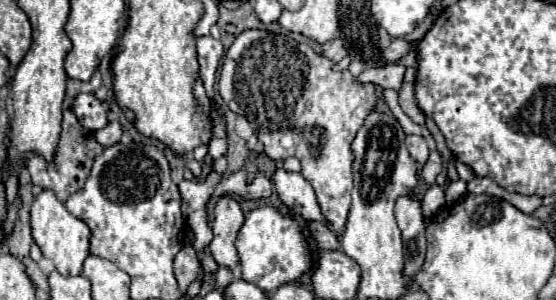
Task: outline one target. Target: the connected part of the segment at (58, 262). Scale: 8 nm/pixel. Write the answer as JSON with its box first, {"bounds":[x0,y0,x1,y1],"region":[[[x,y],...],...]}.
{"bounds":[31,190,91,276],"region":[[[43,190],[31,206],[31,232],[45,258],[49,258],[61,276],[79,276],[83,262],[89,256],[91,230],[79,218],[75,218],[63,202],[55,198],[51,190]]]}

